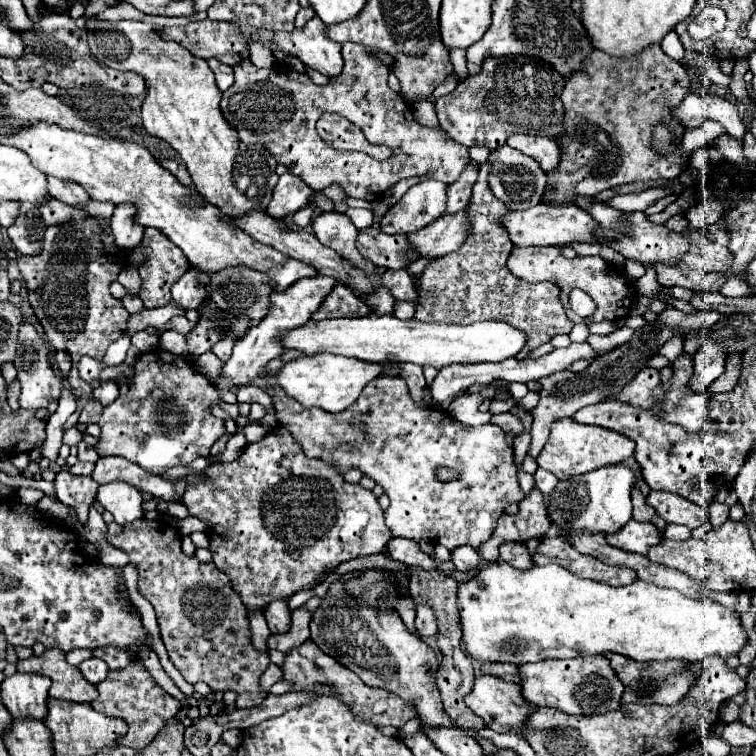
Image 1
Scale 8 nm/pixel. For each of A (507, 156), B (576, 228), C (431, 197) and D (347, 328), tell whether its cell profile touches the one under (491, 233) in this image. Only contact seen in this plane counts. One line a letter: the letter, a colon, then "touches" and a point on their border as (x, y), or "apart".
A: touches (490, 189)
B: touches (505, 230)
C: apart
D: touches (480, 321)

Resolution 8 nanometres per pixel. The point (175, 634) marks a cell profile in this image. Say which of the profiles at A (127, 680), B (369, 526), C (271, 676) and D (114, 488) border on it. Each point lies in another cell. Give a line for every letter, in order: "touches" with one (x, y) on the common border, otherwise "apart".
A: apart
B: touches (232, 586)
C: touches (259, 678)
D: touches (133, 520)

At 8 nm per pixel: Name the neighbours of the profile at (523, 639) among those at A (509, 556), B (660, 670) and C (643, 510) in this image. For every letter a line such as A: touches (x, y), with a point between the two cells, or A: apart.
A: touches (515, 566)
B: touches (644, 661)
C: apart

